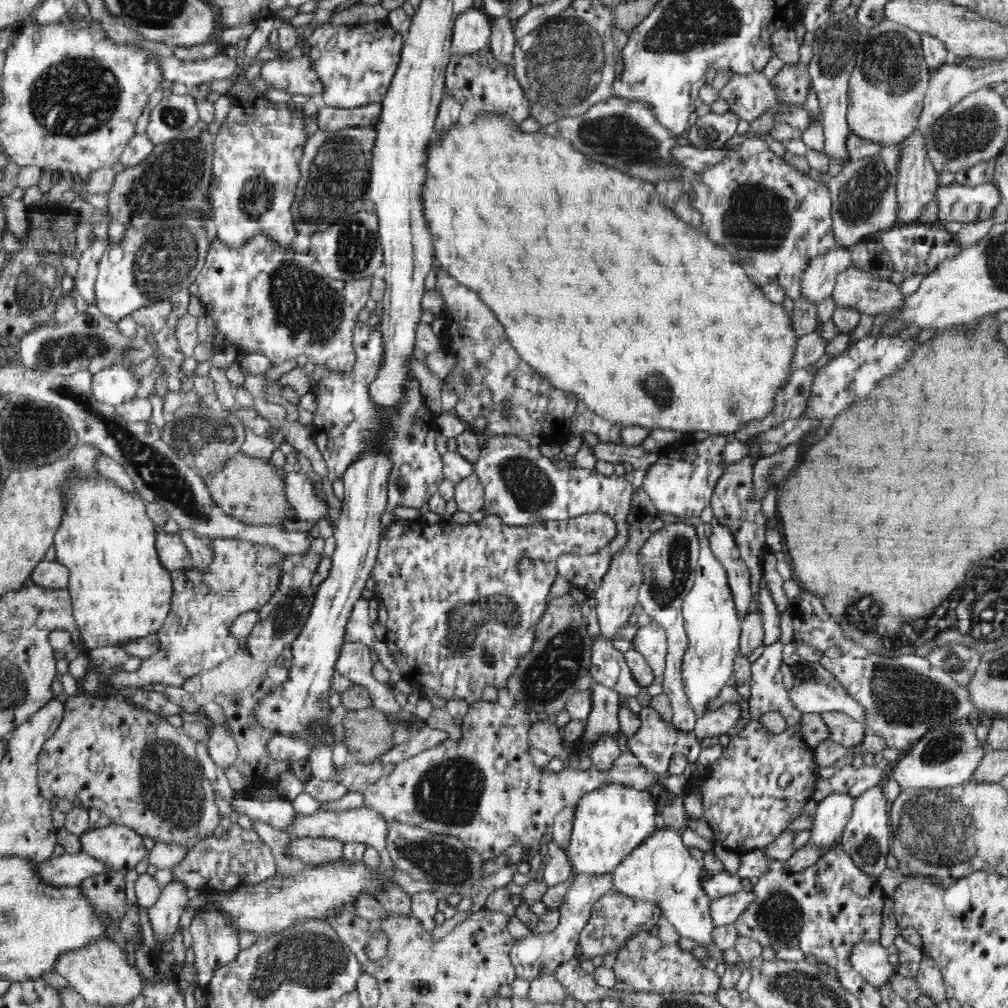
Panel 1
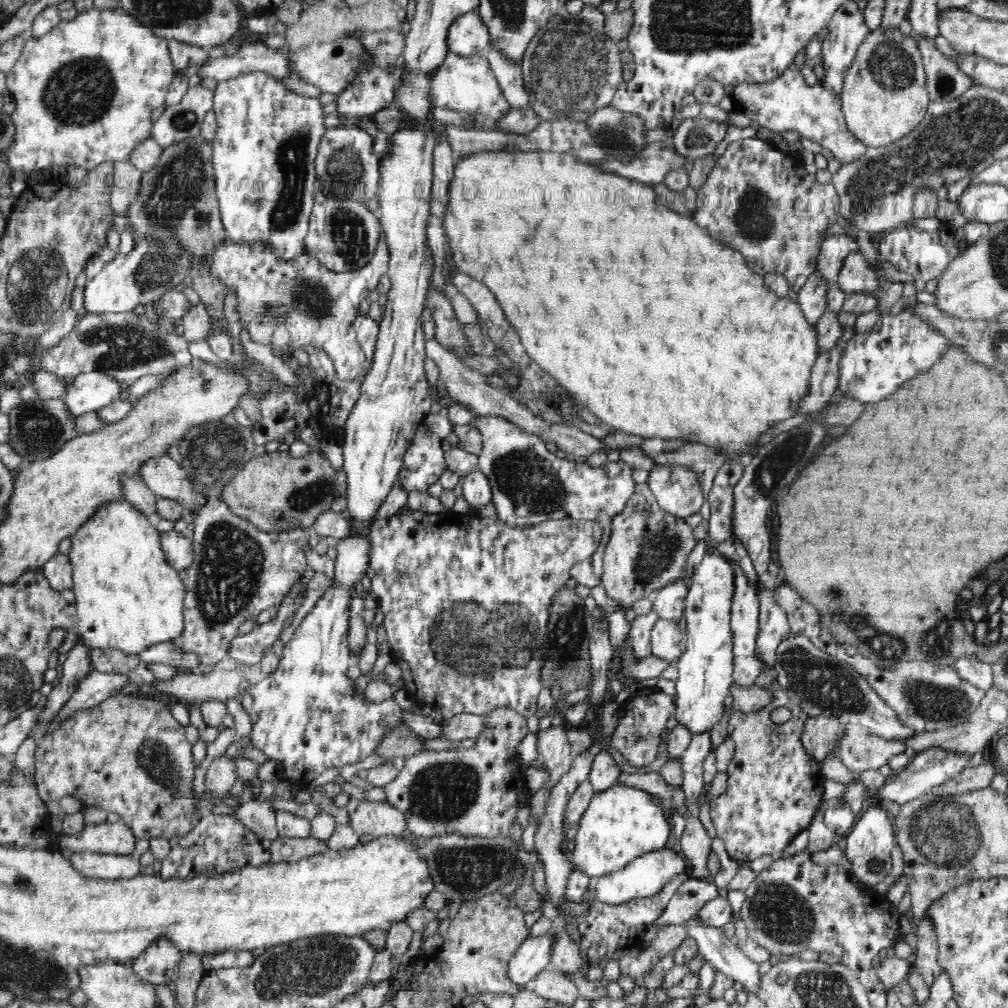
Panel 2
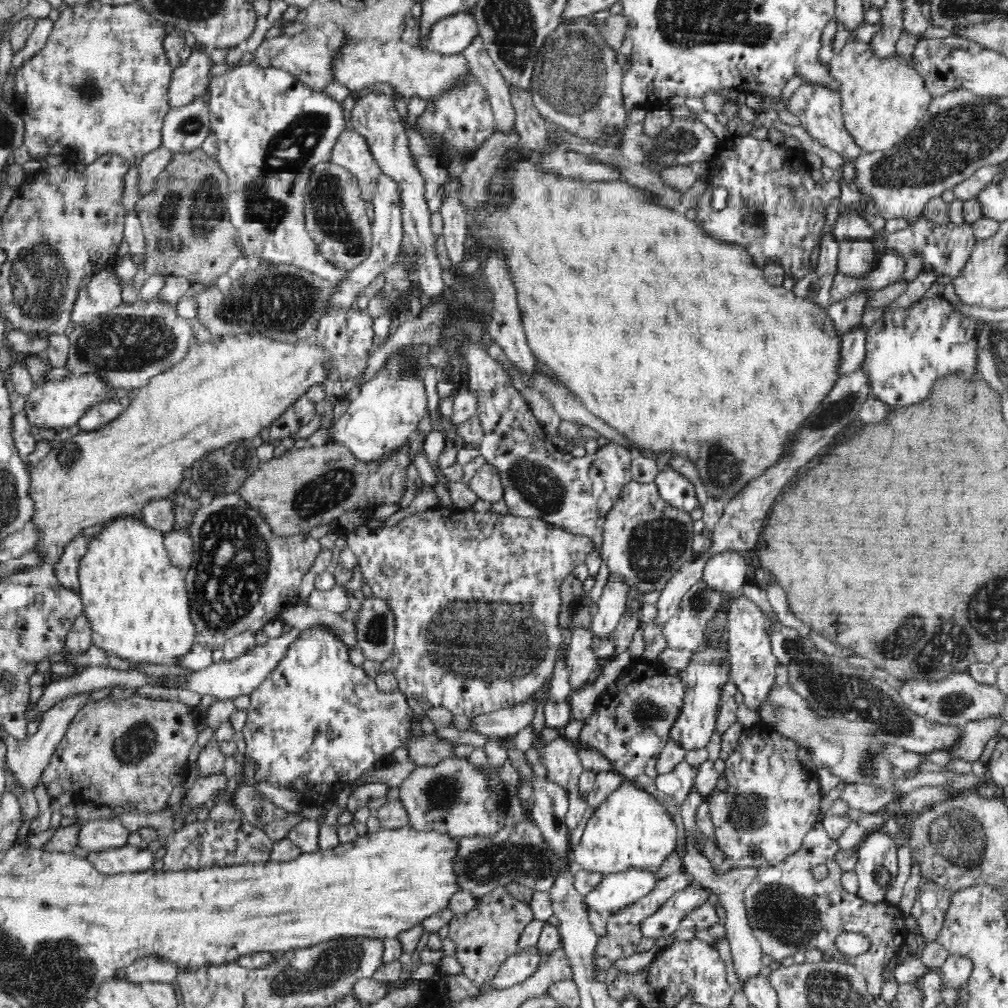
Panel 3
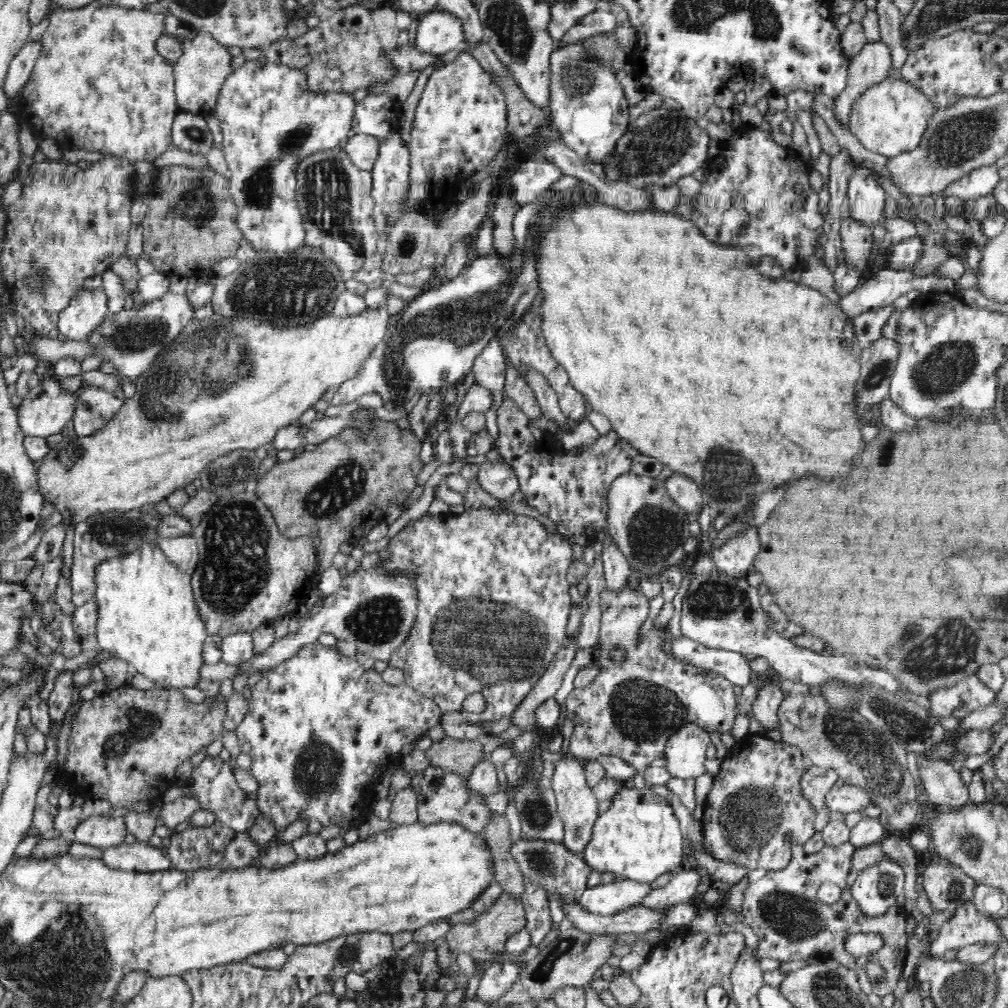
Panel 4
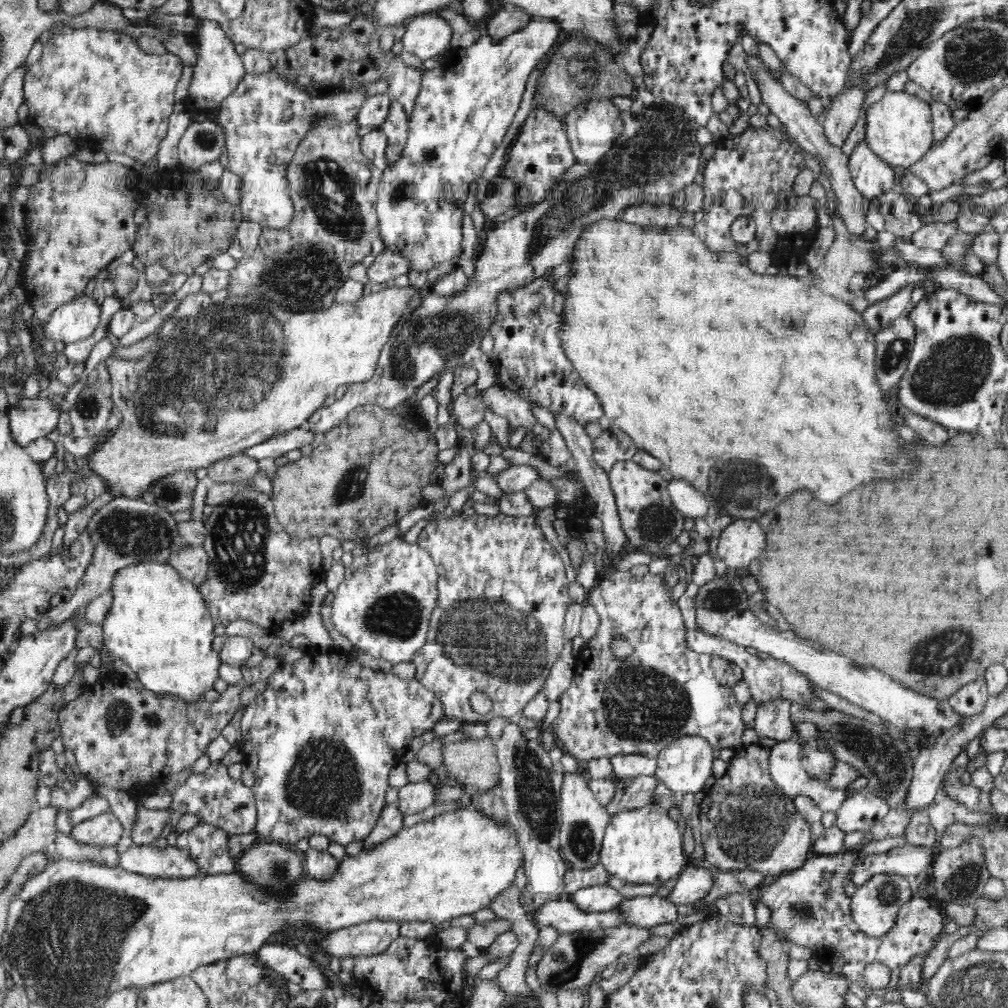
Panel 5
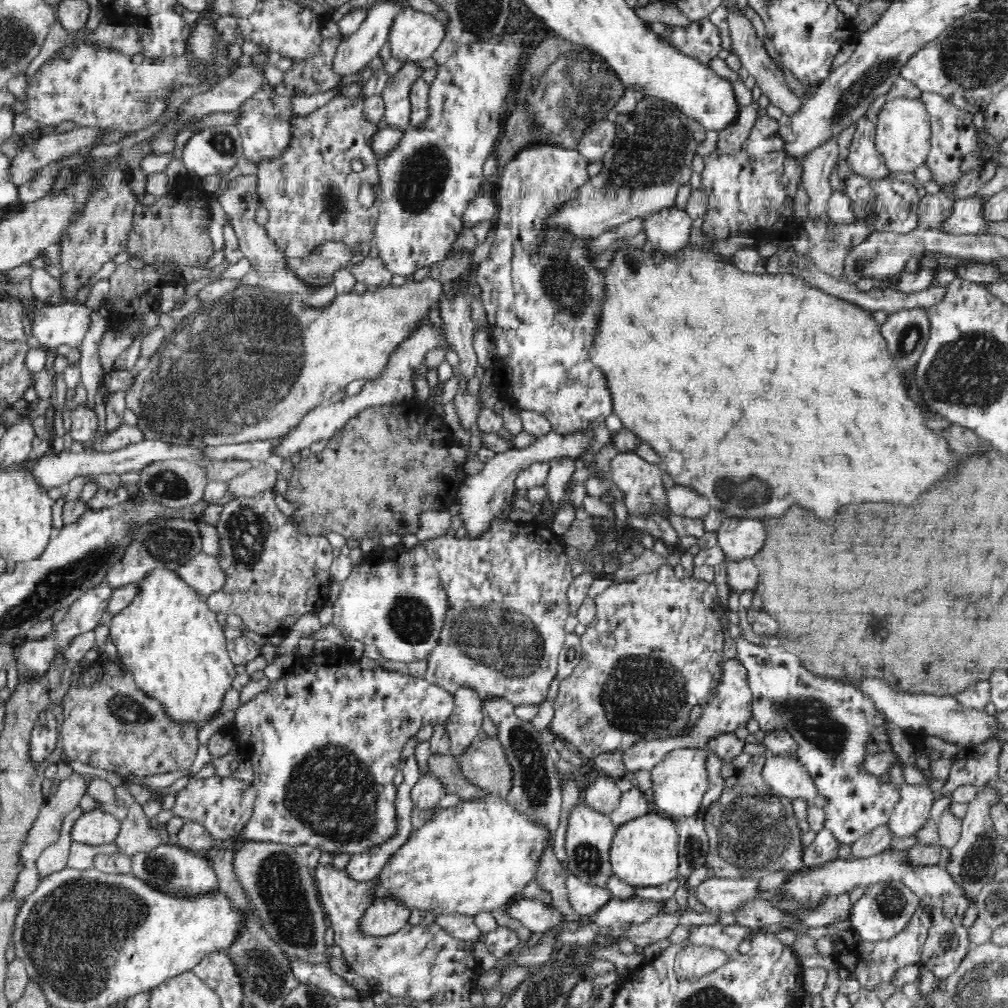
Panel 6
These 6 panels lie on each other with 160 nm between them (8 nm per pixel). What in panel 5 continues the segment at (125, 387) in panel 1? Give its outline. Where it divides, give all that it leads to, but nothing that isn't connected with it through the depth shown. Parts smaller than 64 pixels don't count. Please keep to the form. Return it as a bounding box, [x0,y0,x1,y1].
[6,396,62,450]

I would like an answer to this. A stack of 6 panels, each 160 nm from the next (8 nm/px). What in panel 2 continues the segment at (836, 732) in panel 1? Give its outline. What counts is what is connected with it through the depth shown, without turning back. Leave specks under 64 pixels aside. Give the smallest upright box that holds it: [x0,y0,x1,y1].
[840,724,908,773]

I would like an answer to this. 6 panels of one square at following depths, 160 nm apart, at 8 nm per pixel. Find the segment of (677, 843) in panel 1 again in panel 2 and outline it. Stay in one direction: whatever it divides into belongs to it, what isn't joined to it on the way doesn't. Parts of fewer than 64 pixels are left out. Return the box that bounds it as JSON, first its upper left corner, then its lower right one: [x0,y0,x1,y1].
[593,848,762,995]

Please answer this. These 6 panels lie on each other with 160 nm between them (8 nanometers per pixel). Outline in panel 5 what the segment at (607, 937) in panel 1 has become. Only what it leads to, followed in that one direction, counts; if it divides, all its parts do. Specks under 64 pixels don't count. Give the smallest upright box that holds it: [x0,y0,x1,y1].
[668,865,714,905]

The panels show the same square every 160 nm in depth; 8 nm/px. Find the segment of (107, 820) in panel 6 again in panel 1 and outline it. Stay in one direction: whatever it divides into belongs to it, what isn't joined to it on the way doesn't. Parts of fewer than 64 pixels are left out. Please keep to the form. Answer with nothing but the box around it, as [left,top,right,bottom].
[78,822,148,872]

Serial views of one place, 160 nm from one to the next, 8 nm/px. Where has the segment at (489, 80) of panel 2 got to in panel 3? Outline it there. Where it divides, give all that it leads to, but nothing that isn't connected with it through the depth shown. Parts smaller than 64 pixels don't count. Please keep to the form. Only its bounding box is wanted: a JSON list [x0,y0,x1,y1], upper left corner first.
[335,42,468,101]

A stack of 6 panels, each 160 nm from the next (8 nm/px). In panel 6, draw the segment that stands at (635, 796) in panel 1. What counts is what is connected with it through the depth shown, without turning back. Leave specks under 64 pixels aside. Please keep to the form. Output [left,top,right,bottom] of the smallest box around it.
[610,811,679,888]

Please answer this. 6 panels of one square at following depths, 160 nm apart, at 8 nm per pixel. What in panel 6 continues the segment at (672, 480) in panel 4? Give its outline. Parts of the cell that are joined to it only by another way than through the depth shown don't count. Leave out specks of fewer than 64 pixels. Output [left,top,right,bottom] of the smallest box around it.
[667,485,712,519]

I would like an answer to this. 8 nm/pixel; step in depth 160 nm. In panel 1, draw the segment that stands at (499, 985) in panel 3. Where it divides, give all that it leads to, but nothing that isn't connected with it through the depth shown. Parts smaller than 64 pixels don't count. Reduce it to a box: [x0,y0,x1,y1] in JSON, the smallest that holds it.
[510,873,612,982]

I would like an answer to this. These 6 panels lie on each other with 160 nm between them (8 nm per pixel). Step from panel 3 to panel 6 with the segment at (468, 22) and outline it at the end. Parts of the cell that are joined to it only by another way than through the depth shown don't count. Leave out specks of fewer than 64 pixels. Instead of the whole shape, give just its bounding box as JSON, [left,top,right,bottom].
[388,6,444,63]

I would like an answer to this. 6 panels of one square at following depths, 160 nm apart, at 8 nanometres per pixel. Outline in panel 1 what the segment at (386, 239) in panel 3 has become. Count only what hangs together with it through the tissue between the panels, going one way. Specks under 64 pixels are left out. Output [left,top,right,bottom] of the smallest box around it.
[196,237,371,374]

